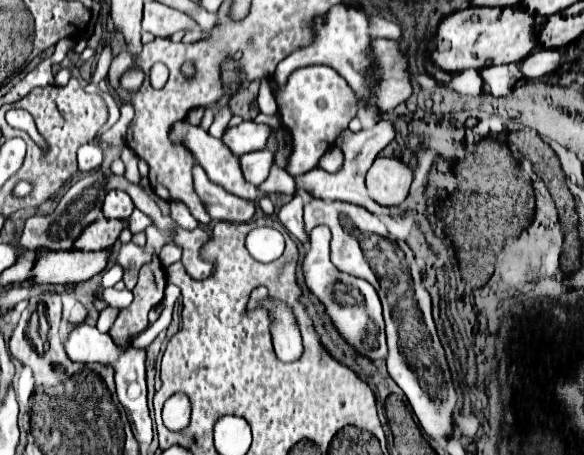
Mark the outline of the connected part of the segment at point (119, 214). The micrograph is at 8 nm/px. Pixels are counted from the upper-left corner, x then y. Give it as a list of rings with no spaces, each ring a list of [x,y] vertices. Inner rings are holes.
[[[110,190],[104,198],[104,206],[102,212],[106,218],[120,218],[120,220],[128,220],[130,214],[134,210],[134,202],[132,198],[122,192],[122,190]]]

